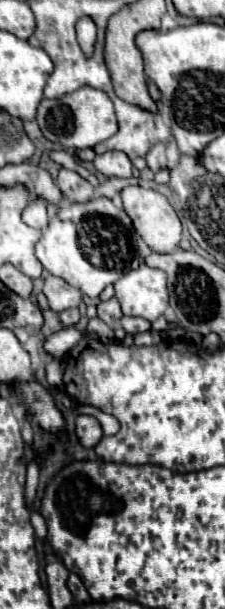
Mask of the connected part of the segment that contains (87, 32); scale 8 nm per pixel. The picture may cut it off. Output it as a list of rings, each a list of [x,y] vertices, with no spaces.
[[[81,18],[77,22],[77,40],[81,44],[81,50],[85,54],[93,52],[93,44],[95,44],[95,24],[91,22],[91,18]]]

